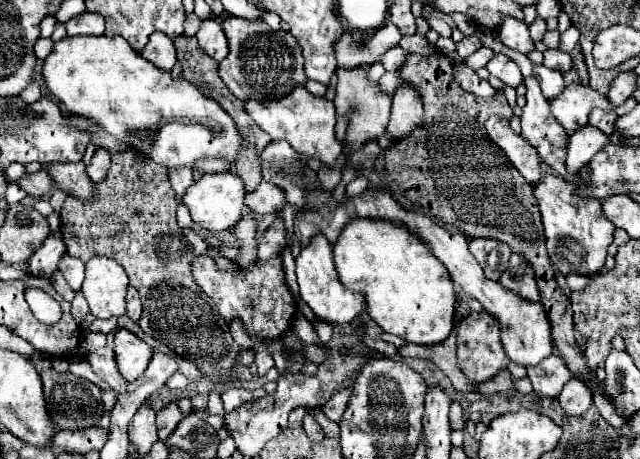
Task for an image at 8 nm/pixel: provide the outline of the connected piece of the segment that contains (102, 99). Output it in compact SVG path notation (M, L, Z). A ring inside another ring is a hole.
M65 37L53 45L53 51L45 59L43 65L43 77L47 83L47 91L53 99L57 99L69 113L73 115L87 115L87 119L95 119L99 127L103 127L109 135L121 139L127 143L127 131L143 131L143 127L159 127L159 135L155 135L155 143L147 147L147 157L151 157L155 163L165 165L169 169L177 167L189 167L195 169L195 163L199 159L221 159L229 165L235 163L241 147L245 147L245 139L237 131L235 121L219 103L207 99L199 87L189 83L183 77L173 77L169 71L159 71L153 63L143 59L137 51L129 47L129 43L123 37ZM183 119L215 119L221 127L219 133L213 133L209 127L201 123L183 123Z

